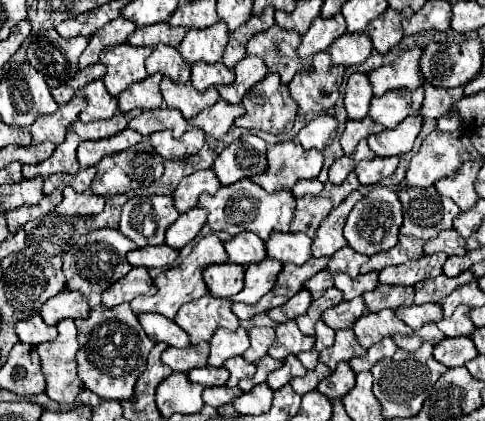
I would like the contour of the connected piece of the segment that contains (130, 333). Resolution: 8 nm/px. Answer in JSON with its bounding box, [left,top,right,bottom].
[76,303,154,401]

